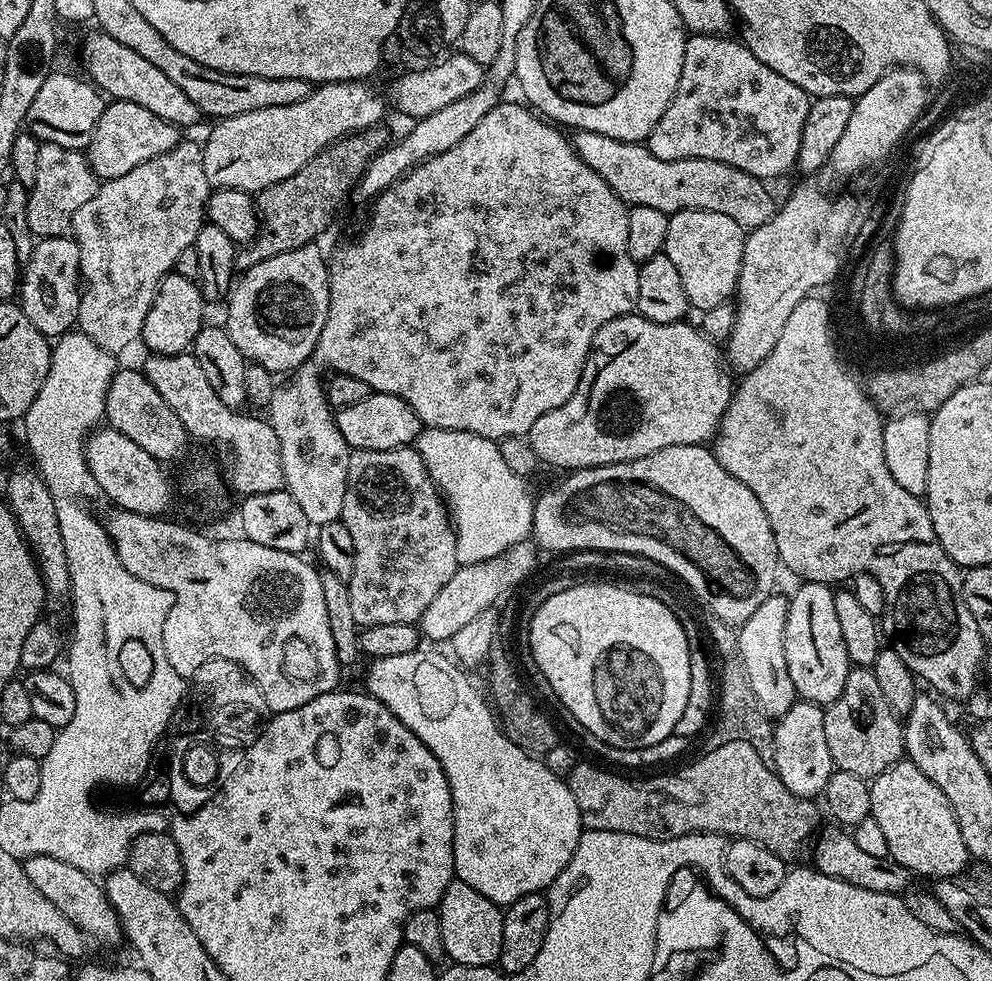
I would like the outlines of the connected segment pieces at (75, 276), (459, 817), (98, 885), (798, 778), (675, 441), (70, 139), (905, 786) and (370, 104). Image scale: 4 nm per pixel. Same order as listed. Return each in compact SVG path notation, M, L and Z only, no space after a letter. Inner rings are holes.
M45 236L32 246L28 260L23 261L18 303L43 336L59 338L73 331L80 309L80 251L75 239L68 236Z
M424 651L372 660L366 691L378 698L406 730L414 730L422 738L446 774L452 795L455 879L501 906L518 902L526 894L544 892L570 862L582 835L578 802L574 802L568 781L553 774L543 759L522 750L505 734L489 701L480 697L479 690L468 681L469 673L455 659Z
M46 854L23 857L22 863L26 878L30 878L30 882L34 882L34 887L42 894L46 894L46 898L54 902L54 906L58 906L58 910L62 910L62 914L66 914L66 918L70 918L70 922L74 922L74 926L78 926L89 941L116 944L124 940L124 931L120 929L118 914L114 906L110 906L103 883L97 877L78 870L78 866L69 866L59 858L50 858Z
M797 699L796 704L775 721L770 760L786 790L795 796L816 798L823 793L832 777L834 765L830 758L830 745L826 742L826 722L821 705Z
M629 314L614 318L614 322L606 322L598 334L594 334L592 352L584 363L582 378L574 390L574 394L562 406L550 410L550 414L542 414L538 422L529 430L527 437L530 446L534 446L534 454L545 465L553 464L556 468L563 470L575 470L577 468L597 468L607 464L617 464L618 462L630 462L638 458L646 458L646 454L654 454L658 450L666 450L666 446L682 446L683 444L707 445L715 437L716 430L720 426L720 419L726 414L728 403L732 401L734 391L734 380L728 377L729 369L726 367L725 357L718 349L717 341L704 333L699 327L688 324L684 320L663 324L662 322L650 322L645 316L639 314Z
M56 70L38 89L28 111L26 128L37 140L45 144L84 150L87 149L94 134L94 126L98 126L98 118L102 118L105 107L105 97L95 84L84 78L79 80L68 72Z
M901 760L871 781L870 806L870 817L883 831L889 857L909 868L917 877L956 878L970 864L968 847L962 842L962 830L958 830L956 815L950 802L946 802L946 794L942 794L942 790L938 790L938 786L930 782L911 760Z
M339 80L337 84L313 87L311 94L302 98L302 102L294 102L294 106L270 106L266 110L250 110L250 114L225 116L211 125L210 138L202 146L202 170L206 170L206 178L213 189L233 188L239 192L258 193L266 186L274 186L274 182L282 182L282 178L290 178L290 174L298 174L310 158L343 136L377 127L383 121L380 119L384 116L384 108L385 97L381 93L379 96L368 82Z

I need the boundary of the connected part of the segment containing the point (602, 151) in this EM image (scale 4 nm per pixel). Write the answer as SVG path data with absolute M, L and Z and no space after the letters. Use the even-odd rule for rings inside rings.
M590 130L573 131L570 139L578 158L582 158L620 200L634 208L654 206L654 210L669 214L682 210L710 210L714 214L726 214L726 218L734 218L738 226L751 230L762 226L762 222L770 222L778 207L778 200L772 197L768 189L771 187L765 181L746 174L746 170L726 166L726 162L706 158L654 158L643 143L618 142L618 138L606 138L606 134L594 134Z

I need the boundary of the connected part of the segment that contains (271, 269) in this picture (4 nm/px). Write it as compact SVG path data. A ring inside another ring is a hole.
M313 242L306 246L298 246L298 250L286 250L239 273L226 300L226 327L230 339L233 340L234 346L238 346L245 361L262 366L274 374L291 374L310 359L322 334L322 326L326 326L326 314L330 310L328 261L325 253L320 253L320 246L319 243Z

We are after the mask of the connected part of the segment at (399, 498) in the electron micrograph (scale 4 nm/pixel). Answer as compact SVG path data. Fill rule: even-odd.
M415 447L395 448L394 450L352 450L348 454L348 477L346 478L346 498L342 502L342 514L340 519L344 521L346 530L350 530L350 539L354 541L354 574L350 574L347 580L350 590L350 607L354 614L354 622L358 626L369 628L378 626L382 622L406 622L416 624L420 615L430 606L430 602L454 578L460 559L456 553L456 529L452 526L452 517L448 511L448 505L444 503L444 497L436 489L436 483L432 480L422 462L422 458L416 452Z

